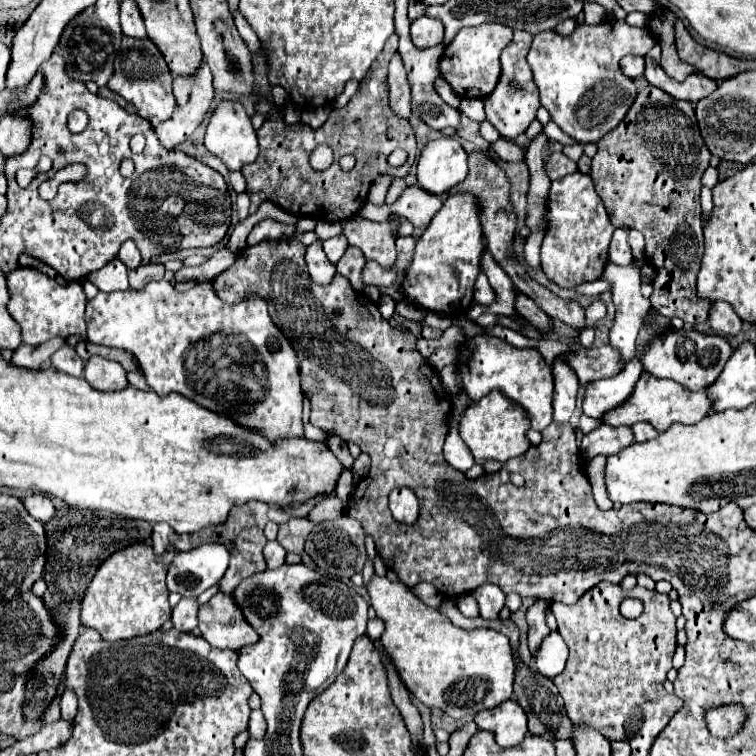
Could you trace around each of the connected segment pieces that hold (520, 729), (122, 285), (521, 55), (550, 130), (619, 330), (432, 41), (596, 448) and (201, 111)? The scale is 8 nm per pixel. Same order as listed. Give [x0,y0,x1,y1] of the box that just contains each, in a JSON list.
[[475,700,527,748],[89,260,127,292],[483,30,539,140],[543,121,576,145],[603,264,651,364],[411,16,443,48],[581,426,633,458],[155,62,215,150]]

